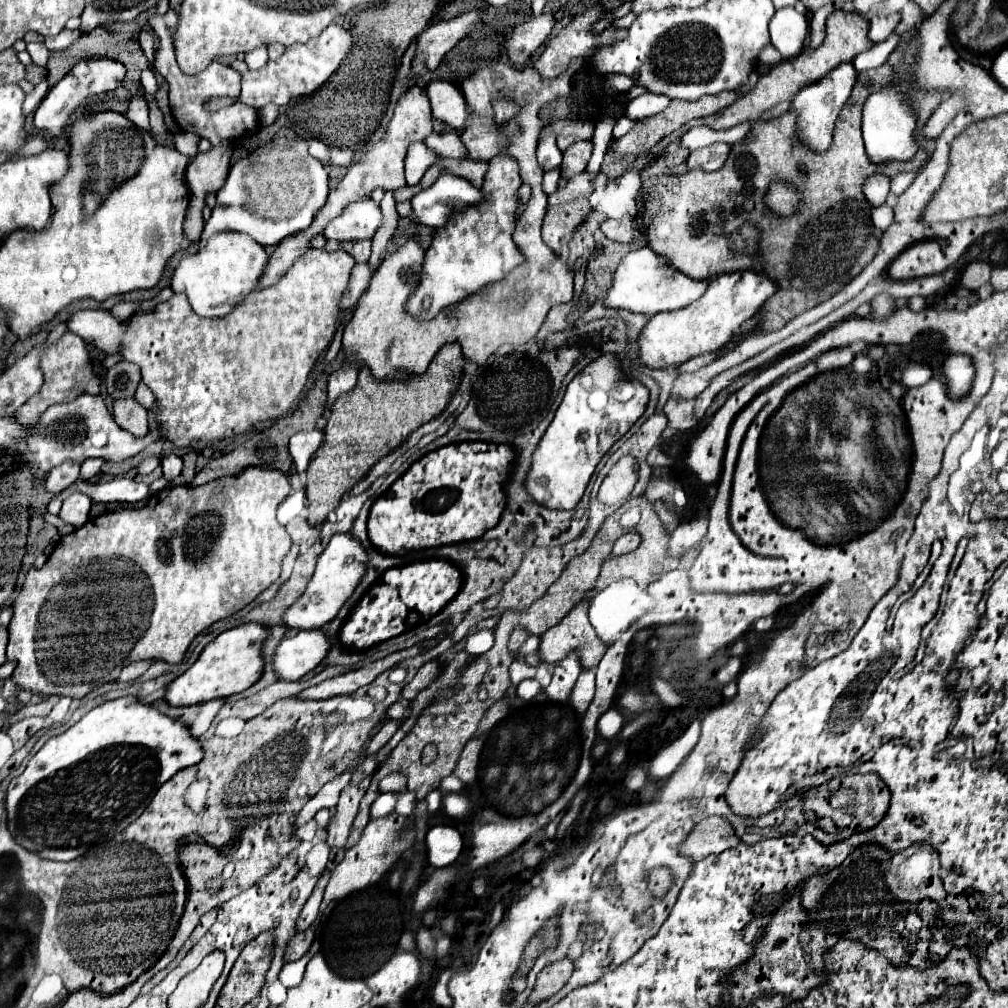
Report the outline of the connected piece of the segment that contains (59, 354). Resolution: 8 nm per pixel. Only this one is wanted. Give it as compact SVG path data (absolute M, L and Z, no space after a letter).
M65 333L61 339L57 339L55 343L41 343L37 345L41 359L39 359L39 369L43 371L43 387L39 393L35 393L25 405L21 405L21 409L15 411L13 419L15 423L19 423L21 427L33 427L39 423L39 417L45 413L47 407L55 405L55 403L67 403L73 401L75 397L79 397L81 393L91 393L97 395L101 389L101 379L99 375L93 371L91 365L91 357L87 351L87 345L83 343L81 337L77 337L75 333Z

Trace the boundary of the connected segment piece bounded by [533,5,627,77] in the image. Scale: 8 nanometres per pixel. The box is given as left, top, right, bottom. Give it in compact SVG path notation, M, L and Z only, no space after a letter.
M593 5L585 13L577 15L567 27L563 27L547 45L543 55L533 61L533 67L543 77L557 77L567 69L571 57L583 55L585 51L599 51L601 45L611 43L615 37L625 37L625 31L607 29L601 35L591 33L591 25L599 19L599 5Z

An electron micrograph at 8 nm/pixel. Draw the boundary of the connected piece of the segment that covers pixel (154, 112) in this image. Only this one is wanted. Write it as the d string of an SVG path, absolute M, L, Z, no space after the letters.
M147 93L145 95L145 101L147 101L147 107L149 107L149 119L151 119L151 129L153 133L159 137L157 143L163 143L165 135L167 135L167 129L163 125L163 115L161 115L161 109L157 107L157 101L155 101L155 95Z

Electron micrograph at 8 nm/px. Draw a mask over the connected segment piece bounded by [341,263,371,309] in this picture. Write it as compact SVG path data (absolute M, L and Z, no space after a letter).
M357 263L351 271L351 279L349 285L341 297L341 309L351 309L355 307L355 303L359 301L359 297L367 291L369 287L369 279L371 279L371 269L367 267L367 263Z

